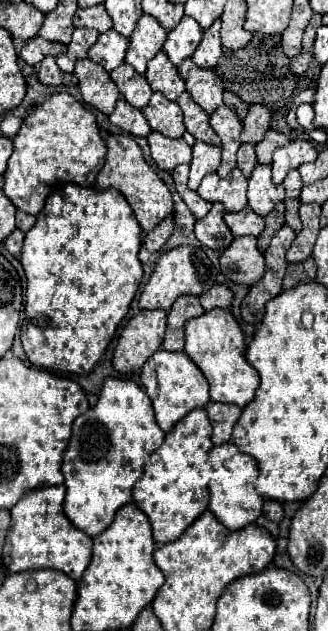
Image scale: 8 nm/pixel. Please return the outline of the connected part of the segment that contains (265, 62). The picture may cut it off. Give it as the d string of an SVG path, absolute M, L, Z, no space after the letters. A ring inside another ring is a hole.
M253 33L247 47L237 51L223 51L217 67L217 75L223 79L225 89L237 93L245 103L261 103L271 111L285 107L295 91L295 75L289 69L289 57L281 51L281 35Z

